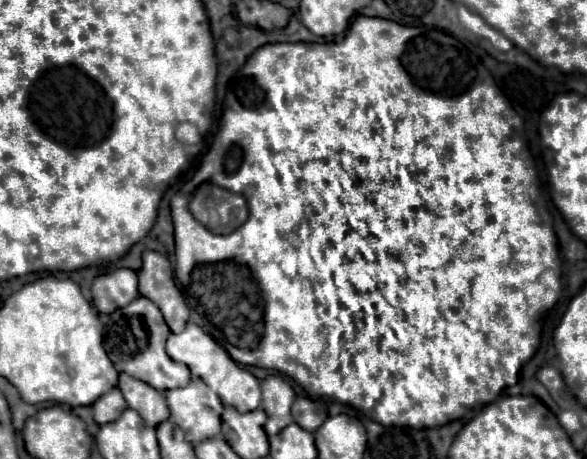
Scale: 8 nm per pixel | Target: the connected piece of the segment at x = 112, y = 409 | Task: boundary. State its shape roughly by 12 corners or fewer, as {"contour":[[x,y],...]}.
{"contour":[[118,387],[104,393],[94,405],[98,425],[116,421],[126,409]]}

